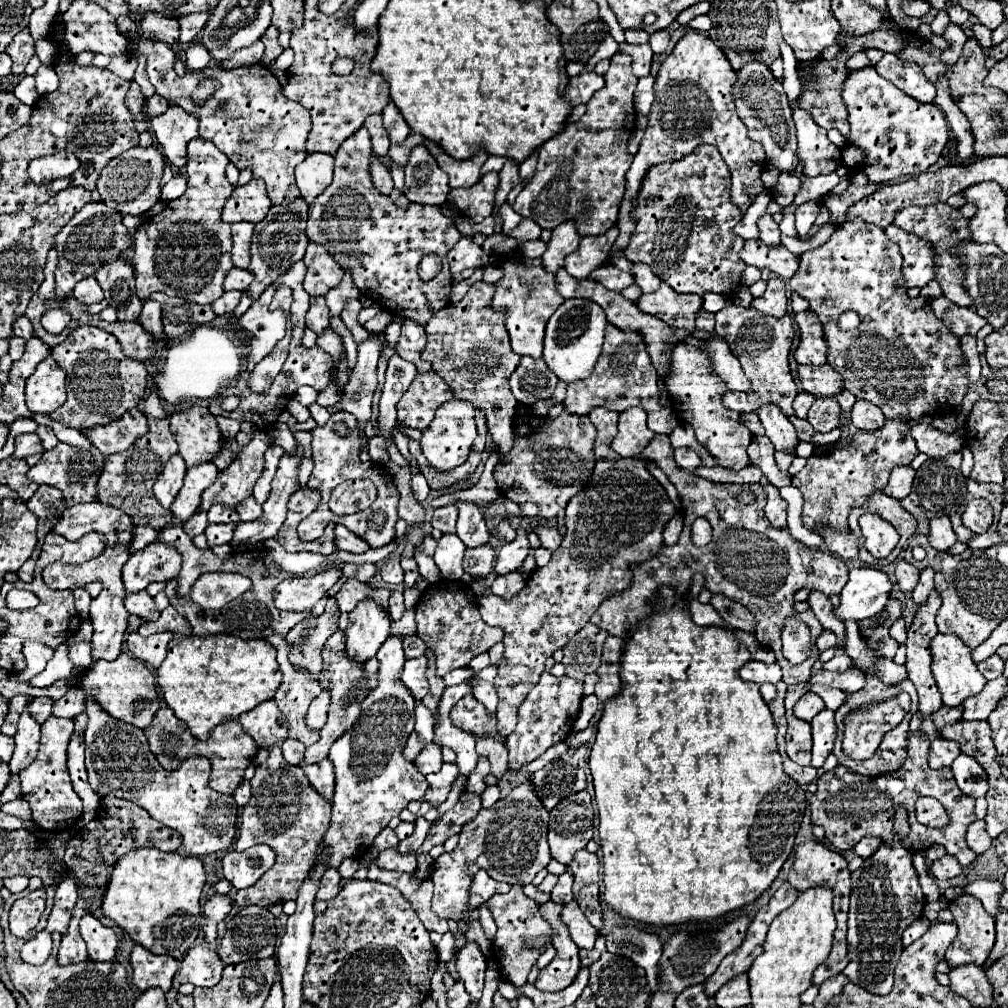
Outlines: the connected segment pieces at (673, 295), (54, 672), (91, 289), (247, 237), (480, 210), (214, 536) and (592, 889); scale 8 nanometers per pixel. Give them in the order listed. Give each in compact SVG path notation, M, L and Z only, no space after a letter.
M663 281L655 293L641 295L635 305L639 307L639 311L655 315L671 327L695 331L695 315L701 309L701 303L703 303L701 295L677 293L669 289L667 283Z
M60 645L55 649L53 659L47 663L47 667L39 675L35 675L29 681L29 685L31 687L49 687L59 679L69 679L71 669L73 669L73 663L68 657L68 649L61 648Z
M85 277L85 279L81 279L81 281L75 285L73 295L75 295L77 301L81 301L81 303L85 303L85 305L103 301L103 291L101 291L101 287L99 287L99 283L97 283L95 277Z
M233 223L233 265L239 269L249 267L249 245L253 235L253 223Z
M487 173L479 183L475 183L469 189L453 189L449 193L449 201L453 201L465 217L473 221L483 221L493 213L497 185L497 173Z
M235 523L231 525L207 525L205 529L205 535L207 535L207 543L209 545L223 545L223 543L229 543L233 539L233 531L235 531Z
M581 849L575 853L573 861L567 865L567 871L573 875L573 899L579 903L581 911L589 923L601 931L603 929L603 909L599 899L599 859L595 853Z

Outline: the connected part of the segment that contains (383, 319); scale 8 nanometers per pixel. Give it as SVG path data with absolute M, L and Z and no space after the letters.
M383 311L383 313L375 315L375 317L371 317L371 319L365 323L365 329L367 329L367 331L385 331L385 327L389 325L389 321L393 321L393 315L387 313L387 311Z

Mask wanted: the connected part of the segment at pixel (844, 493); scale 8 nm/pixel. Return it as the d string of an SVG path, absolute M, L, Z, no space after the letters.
M893 419L875 433L857 431L851 445L833 449L825 455L811 455L807 459L807 465L793 477L793 485L799 487L805 499L805 527L813 529L815 523L825 523L837 531L847 531L849 511L857 505L863 505L873 489L883 489L895 465L909 465L909 457L919 455L913 437L909 435L909 427L911 423L905 423L905 419Z

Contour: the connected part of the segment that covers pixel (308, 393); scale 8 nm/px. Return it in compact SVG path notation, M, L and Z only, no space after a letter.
M299 387L297 391L295 391L295 395L293 395L293 399L295 401L299 401L299 403L303 403L305 407L309 407L311 403L315 403L315 399L317 399L317 391L313 389L313 387Z

